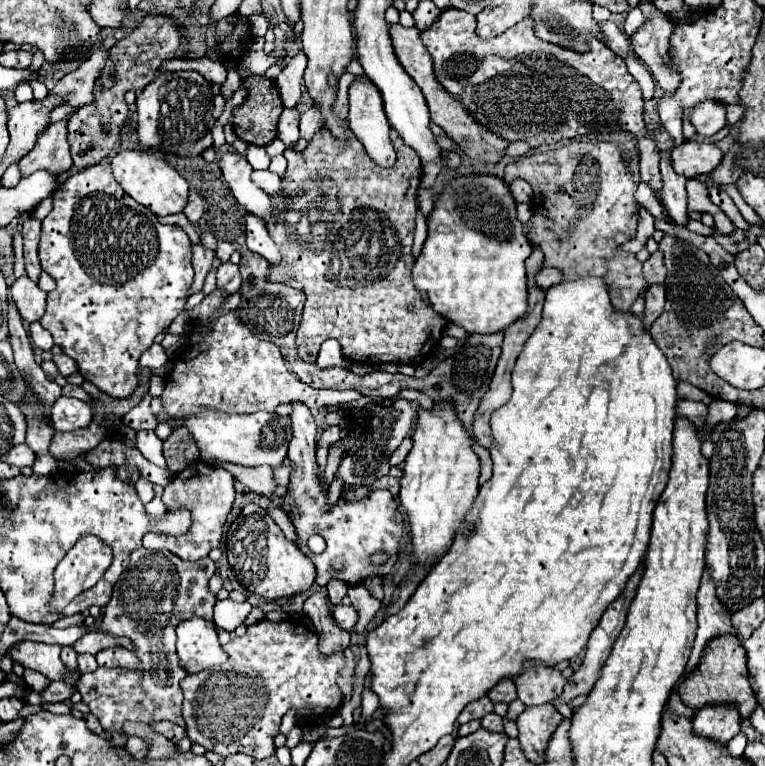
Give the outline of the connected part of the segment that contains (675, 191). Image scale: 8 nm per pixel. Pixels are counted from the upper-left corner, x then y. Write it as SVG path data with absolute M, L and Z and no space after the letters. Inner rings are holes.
M671 150L661 152L661 176L663 176L663 200L665 200L665 210L669 216L679 224L681 228L689 222L687 214L687 192L685 192L685 182L683 176L675 174L671 168L671 162L667 160Z

